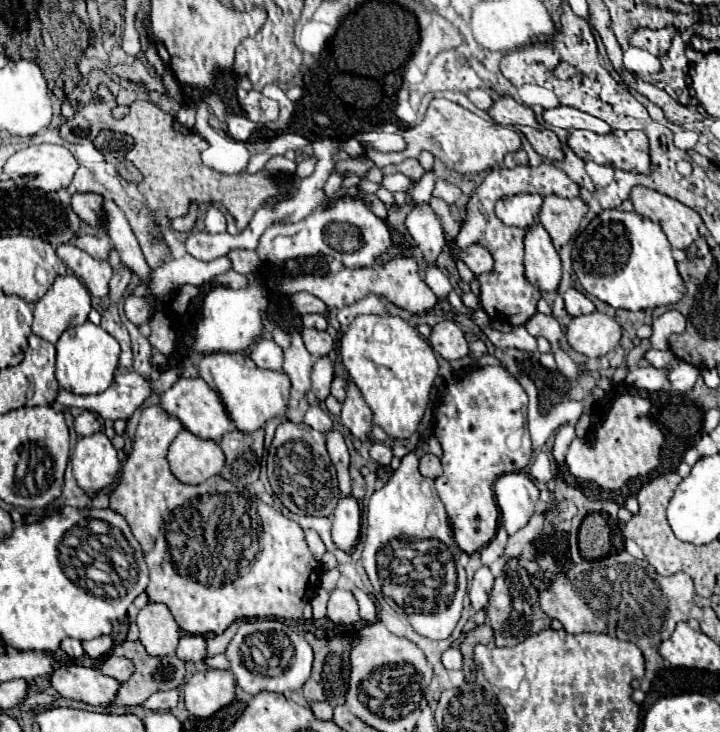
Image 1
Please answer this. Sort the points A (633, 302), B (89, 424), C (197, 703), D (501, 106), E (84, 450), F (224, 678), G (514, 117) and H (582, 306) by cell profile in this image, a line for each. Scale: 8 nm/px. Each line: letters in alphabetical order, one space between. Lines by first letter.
A
B
C F
D G
E
H

